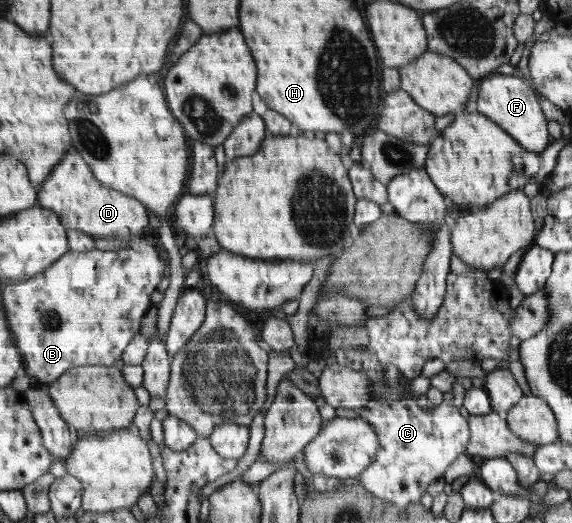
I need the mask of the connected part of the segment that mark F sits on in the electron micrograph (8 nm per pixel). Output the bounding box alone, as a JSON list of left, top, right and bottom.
[477,73,551,152]

